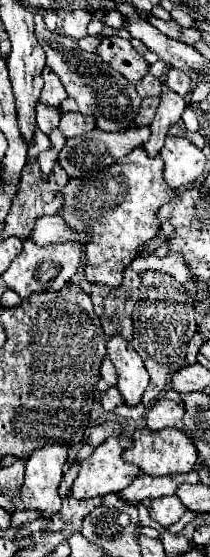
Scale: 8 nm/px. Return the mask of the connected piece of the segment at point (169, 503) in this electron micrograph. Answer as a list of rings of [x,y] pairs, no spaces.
[[[161,496],[151,500],[149,514],[157,524],[169,526],[185,514],[185,506],[181,506],[181,500],[177,496]]]

